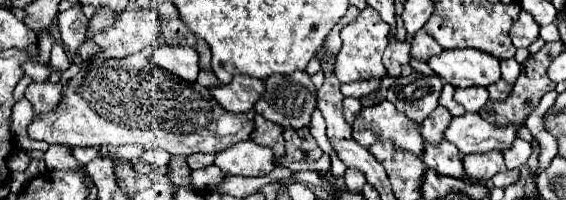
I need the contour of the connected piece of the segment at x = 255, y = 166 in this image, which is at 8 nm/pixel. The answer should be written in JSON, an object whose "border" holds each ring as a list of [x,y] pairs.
{"border":[[[243,140],[219,152],[215,166],[229,176],[263,176],[275,168],[271,148],[259,146],[253,140]]]}

